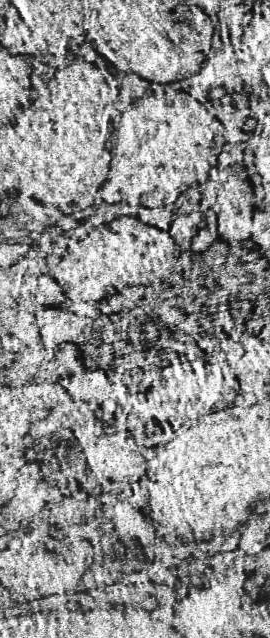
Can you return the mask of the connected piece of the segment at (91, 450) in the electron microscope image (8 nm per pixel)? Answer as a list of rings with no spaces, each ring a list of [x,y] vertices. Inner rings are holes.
[[[114,431],[98,437],[84,449],[90,475],[96,481],[134,483],[146,469],[146,447],[138,443],[130,431]]]

